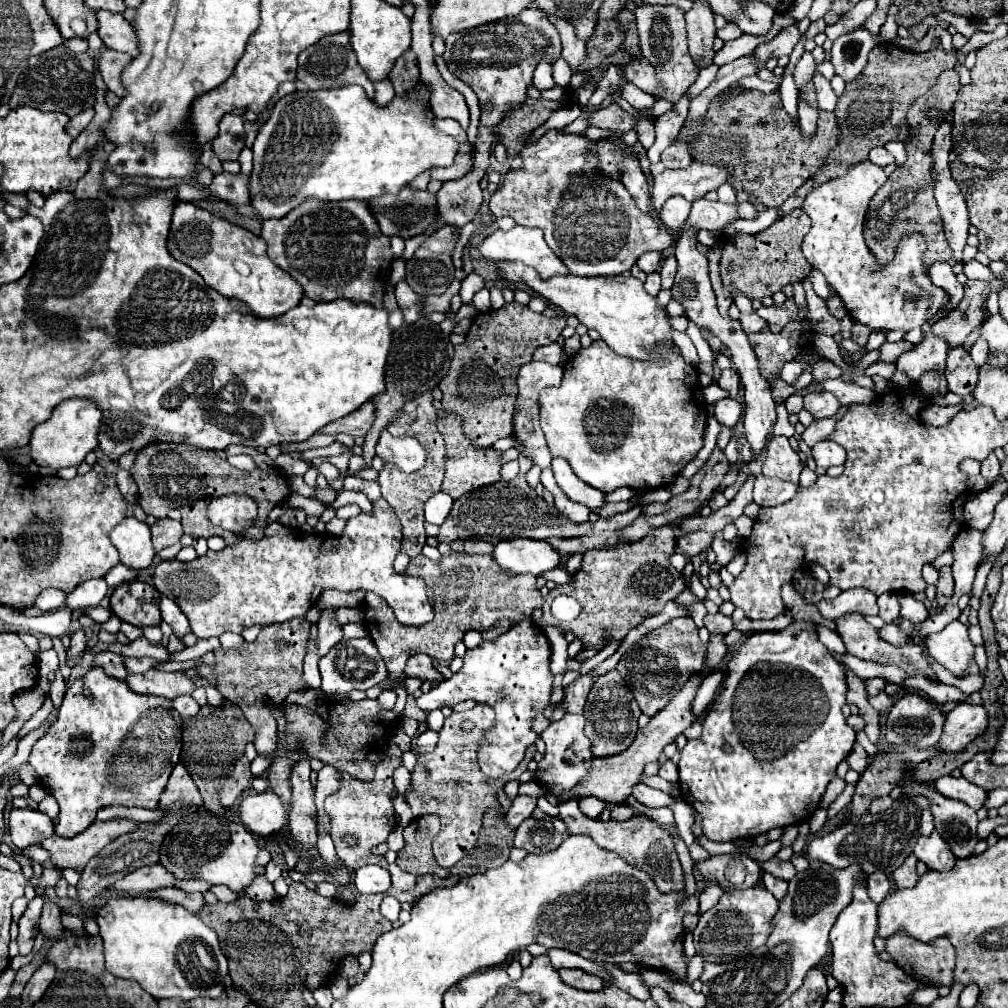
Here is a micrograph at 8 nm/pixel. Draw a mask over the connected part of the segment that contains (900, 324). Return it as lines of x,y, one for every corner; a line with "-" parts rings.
870,160
850,166
846,176
834,178
810,192
802,210
810,216
812,228
802,240
802,254
810,266
818,268
836,288
852,320
858,320
872,330
912,330
926,322
946,306
948,294
934,286
926,274
924,252
926,242
920,234
904,234
896,246
896,258
888,264
878,264
862,238
862,220
872,196
886,182
886,174

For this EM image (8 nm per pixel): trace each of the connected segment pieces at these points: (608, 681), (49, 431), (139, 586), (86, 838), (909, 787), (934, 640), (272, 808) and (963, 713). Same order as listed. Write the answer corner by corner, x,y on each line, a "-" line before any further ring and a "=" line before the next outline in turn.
612,670
594,682
594,686
590,688
588,700
586,700
584,716
588,720
584,732
592,742
592,754
596,758
620,754
632,744
636,730
638,730
636,722
640,716
640,708
634,702
634,694
632,694
630,686
624,682
624,678
620,676
618,670
=
70,398
60,402
52,416
38,424
30,438
30,454
38,466
52,466
52,468
66,468
66,466
78,466
84,456
98,446
98,430
102,426
102,410
84,398
=
134,580
114,588
110,596
110,608
120,620
142,628
162,622
158,598
160,594
154,590
154,586
=
124,818
112,822
94,822
74,838
60,838
54,834
46,838
46,842
42,842
42,848
50,852
52,864
56,864
60,870
74,868
82,872
88,860
96,856
108,842
136,828
138,828
136,822
=
906,784
902,788
906,794
924,794
932,800
930,810
934,814
934,826
948,842
956,858
966,858
974,854
974,846
978,842
978,816
970,806
958,800
944,798
928,784
=
958,620
950,622
942,632
930,634
926,646
936,662
946,666
954,676
966,676
974,660
974,644
968,638
968,630
=
274,792
248,796
240,802
242,824
262,838
280,832
288,824
288,810
=
960,702
952,712
946,714
944,734
940,738
940,748
944,752
964,750
968,742
980,736
988,726
988,710
982,704

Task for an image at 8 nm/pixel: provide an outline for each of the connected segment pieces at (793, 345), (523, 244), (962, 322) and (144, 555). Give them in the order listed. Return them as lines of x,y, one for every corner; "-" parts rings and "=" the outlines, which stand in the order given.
800,314
798,322
790,322
780,332
770,332
770,328
766,326
766,330
762,330
760,334
750,336
750,344
754,346
754,352
760,362
760,372
768,382
772,378
778,378
782,364
794,360
796,352
800,350
798,342
800,342
802,320
804,314
=
514,226
512,230
496,230
490,236
484,238
484,242
478,246
478,252
484,260
490,264
500,264
500,262
522,262
526,266
532,266
540,278
550,278
556,274
566,274
566,266
562,260
548,248
542,230
538,228
526,228
526,226
=
968,280
964,284
964,298
958,304
958,308
954,308
946,318
938,320
932,326
932,332
946,338
948,348
954,346
962,346
964,338
982,322
984,318
984,304
988,298
988,292
1000,290
1004,286
1002,280
992,280
992,282
978,282
978,280
=
134,516
124,518
112,532
110,540
116,546
120,562
128,568
140,570
152,564
154,550
150,542
150,528
148,524
136,520

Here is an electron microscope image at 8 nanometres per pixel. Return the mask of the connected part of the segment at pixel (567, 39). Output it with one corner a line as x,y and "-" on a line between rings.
546,14
550,18
550,22
554,22
560,40
562,40
562,58
570,64
572,70
576,70
576,66
586,58
586,42
582,42
576,34
574,34
574,26
568,24
568,20
562,20
558,16

